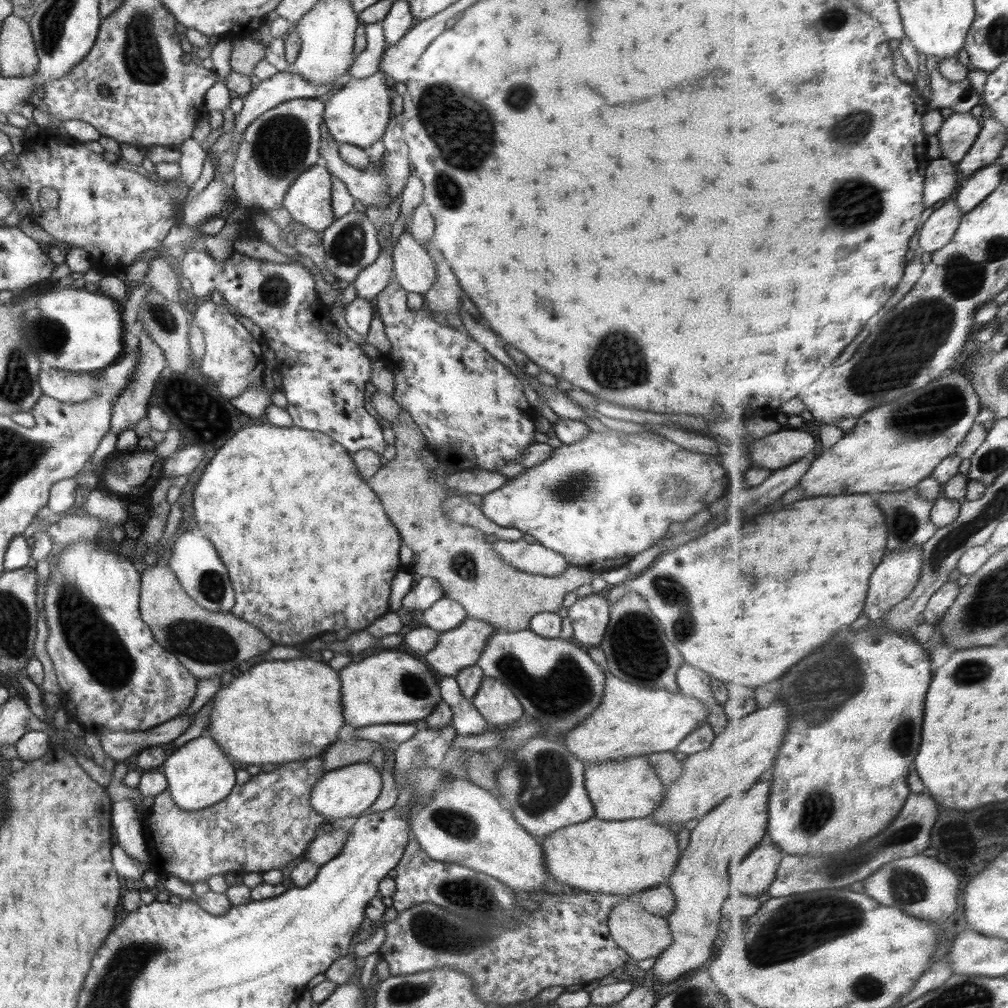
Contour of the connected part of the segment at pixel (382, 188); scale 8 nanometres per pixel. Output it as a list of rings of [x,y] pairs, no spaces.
[[[395,116],[390,119],[386,125],[386,130],[382,135],[381,140],[386,143],[385,154],[383,156],[381,165],[370,164],[366,169],[357,169],[350,166],[339,155],[339,143],[330,139],[327,141],[321,137],[320,156],[321,162],[326,165],[331,175],[336,175],[346,186],[348,192],[356,199],[360,200],[367,208],[375,206],[376,208],[385,209],[394,201],[406,187],[406,181],[411,175],[409,163],[409,148],[404,142],[403,128],[399,122],[400,116]]]

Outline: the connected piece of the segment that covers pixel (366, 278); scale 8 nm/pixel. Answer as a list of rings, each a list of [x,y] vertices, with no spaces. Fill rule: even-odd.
[[[380,251],[378,258],[363,268],[352,282],[356,287],[358,297],[373,300],[389,285],[393,276],[393,260],[391,252]]]

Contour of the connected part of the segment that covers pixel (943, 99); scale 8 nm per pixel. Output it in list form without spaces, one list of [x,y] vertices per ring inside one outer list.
[[[939,70],[931,73],[932,106],[934,109],[952,108],[954,113],[971,113],[978,104],[982,104],[983,94],[974,90],[974,84],[966,79],[952,82]]]

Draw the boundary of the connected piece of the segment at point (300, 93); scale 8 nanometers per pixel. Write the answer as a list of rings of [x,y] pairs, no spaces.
[[[279,71],[243,96],[242,111],[235,116],[235,133],[242,135],[256,118],[282,102],[293,98],[318,99],[332,89],[334,85],[314,85],[298,74]]]

